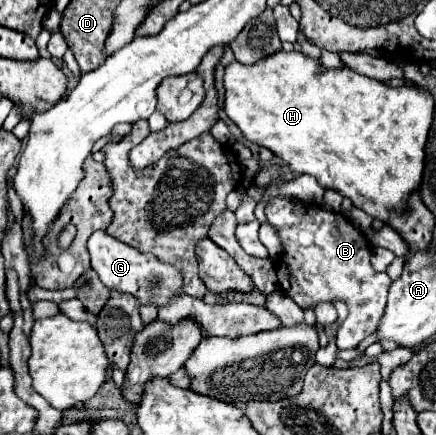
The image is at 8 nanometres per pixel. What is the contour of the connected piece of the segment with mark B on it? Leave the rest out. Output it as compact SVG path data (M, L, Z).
M288 195L266 203L266 219L276 227L286 255L286 261L280 261L278 267L280 289L302 309L314 307L320 301L346 301L348 317L338 329L338 349L354 349L364 337L372 335L384 313L392 279L372 267L372 249L360 229L356 231L342 213Z

